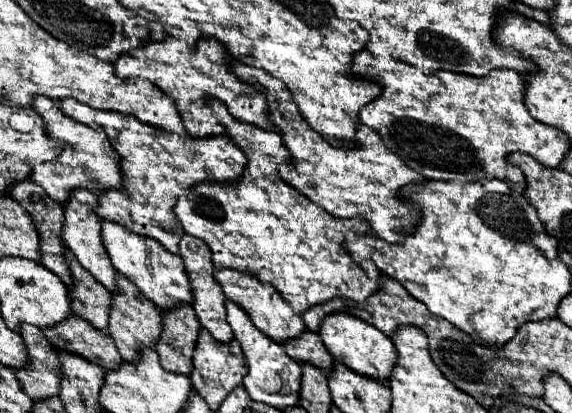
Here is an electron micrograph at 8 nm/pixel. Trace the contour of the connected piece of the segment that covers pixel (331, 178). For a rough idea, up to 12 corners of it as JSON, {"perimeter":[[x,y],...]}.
{"perimeter":[[229,65],[265,95],[291,187],[391,243],[417,225],[397,191],[423,177],[359,125],[333,147],[263,69]]}

